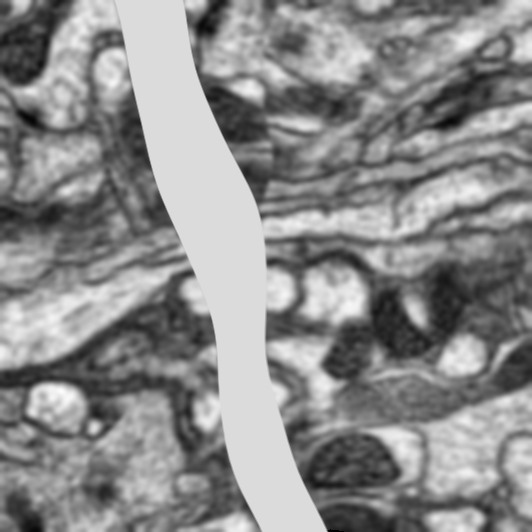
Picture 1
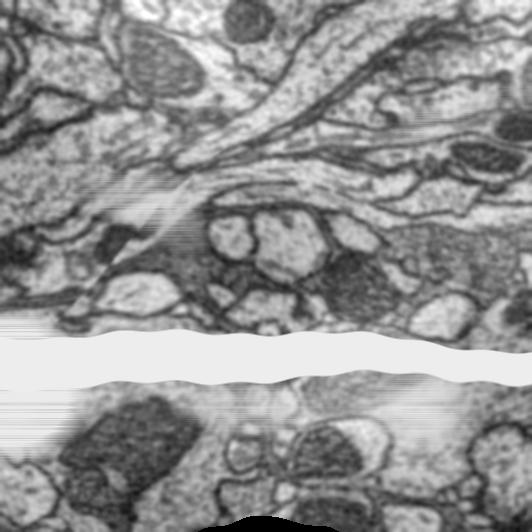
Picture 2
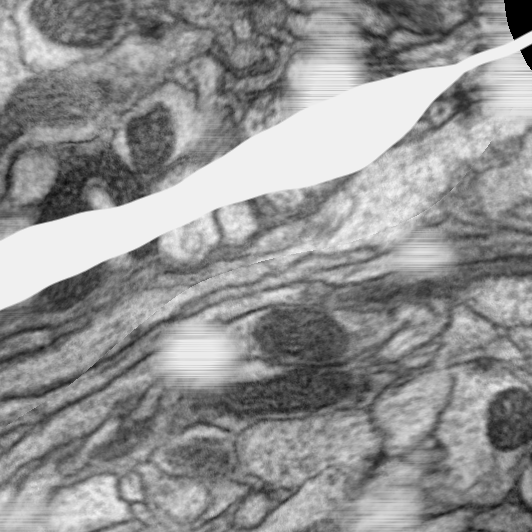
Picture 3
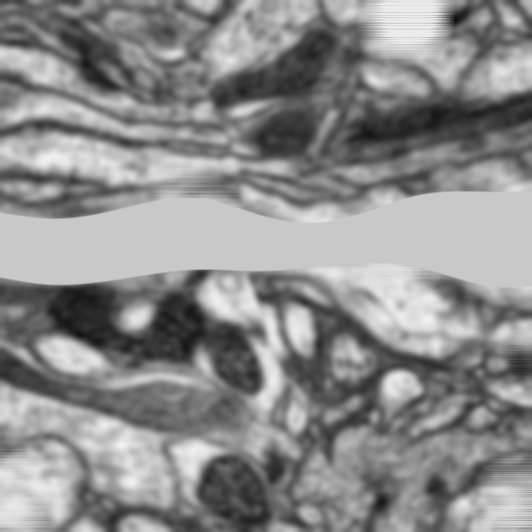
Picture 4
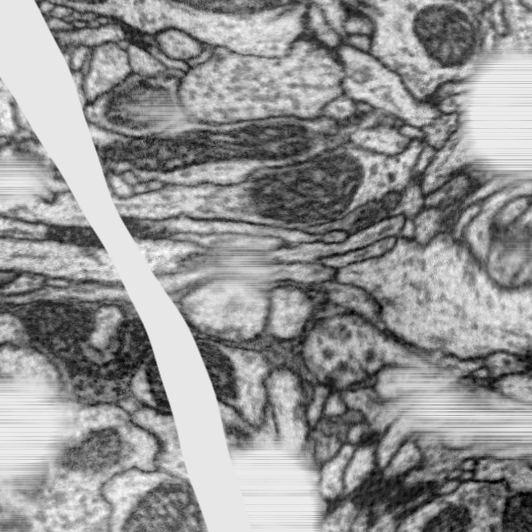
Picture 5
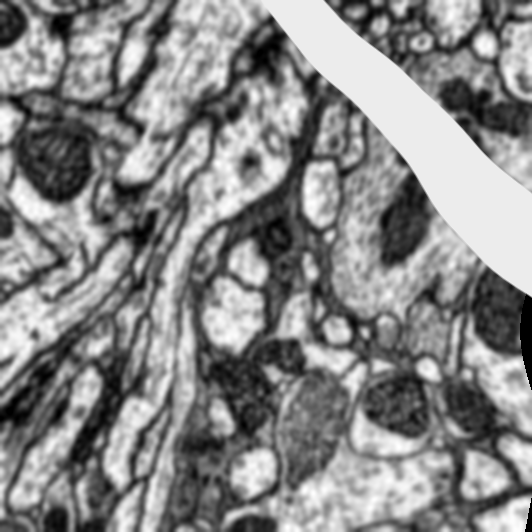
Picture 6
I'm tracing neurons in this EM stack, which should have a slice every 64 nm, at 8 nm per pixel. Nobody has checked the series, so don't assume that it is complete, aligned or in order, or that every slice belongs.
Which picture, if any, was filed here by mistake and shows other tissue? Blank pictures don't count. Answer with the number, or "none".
none

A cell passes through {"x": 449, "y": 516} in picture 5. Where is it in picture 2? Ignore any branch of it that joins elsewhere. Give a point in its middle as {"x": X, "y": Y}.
{"x": 24, "y": 494}

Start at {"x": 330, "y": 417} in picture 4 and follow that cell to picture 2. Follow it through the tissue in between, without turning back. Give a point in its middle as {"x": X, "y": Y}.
{"x": 273, "y": 329}

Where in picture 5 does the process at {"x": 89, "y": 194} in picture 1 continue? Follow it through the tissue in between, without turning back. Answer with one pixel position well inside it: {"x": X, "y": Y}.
{"x": 383, "y": 139}

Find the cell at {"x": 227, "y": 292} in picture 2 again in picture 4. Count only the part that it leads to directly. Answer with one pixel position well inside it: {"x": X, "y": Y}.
{"x": 352, "y": 405}

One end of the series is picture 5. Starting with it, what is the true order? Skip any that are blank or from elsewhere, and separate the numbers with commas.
5, 3, 4, 1, 6, 2

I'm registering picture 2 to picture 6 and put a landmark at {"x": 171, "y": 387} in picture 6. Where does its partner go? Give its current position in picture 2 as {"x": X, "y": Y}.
{"x": 383, "y": 202}

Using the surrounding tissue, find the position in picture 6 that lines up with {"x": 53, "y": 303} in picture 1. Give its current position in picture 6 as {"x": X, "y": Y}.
{"x": 236, "y": 124}

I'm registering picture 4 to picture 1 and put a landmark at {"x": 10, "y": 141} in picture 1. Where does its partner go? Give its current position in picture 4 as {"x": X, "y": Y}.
{"x": 486, "y": 35}

